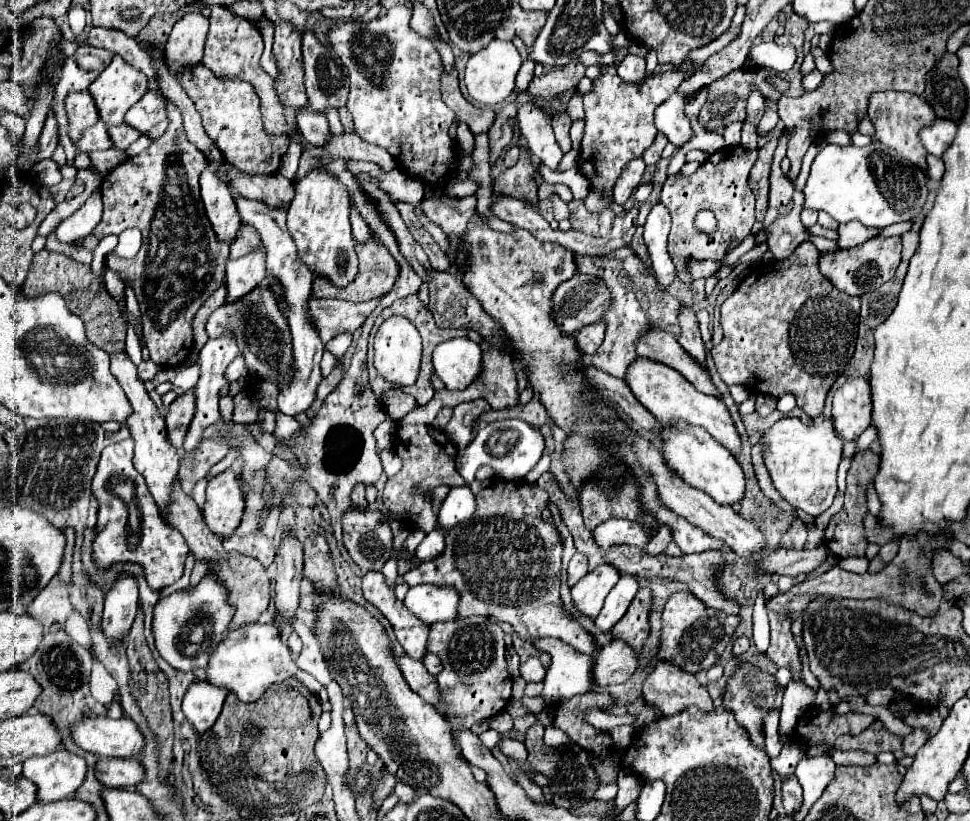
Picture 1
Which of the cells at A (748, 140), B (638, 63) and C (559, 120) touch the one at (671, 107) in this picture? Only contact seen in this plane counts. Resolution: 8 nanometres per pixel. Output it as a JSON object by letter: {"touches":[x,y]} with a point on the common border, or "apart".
{"A":"apart","B":"apart","C":"apart"}

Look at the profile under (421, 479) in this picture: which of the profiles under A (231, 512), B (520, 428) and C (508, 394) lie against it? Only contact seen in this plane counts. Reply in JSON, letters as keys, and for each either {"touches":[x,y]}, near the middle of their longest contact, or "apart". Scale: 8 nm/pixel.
{"A":"apart","B":{"touches":[457,469]},"C":{"touches":[413,424]}}

